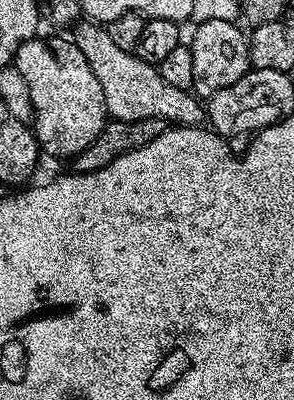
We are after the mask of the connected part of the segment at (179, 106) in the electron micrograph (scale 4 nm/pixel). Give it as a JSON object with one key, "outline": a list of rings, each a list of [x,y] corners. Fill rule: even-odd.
{"outline":[[[81,22],[76,25],[75,31],[77,31],[75,43],[79,46],[79,50],[83,50],[83,58],[87,58],[91,70],[95,70],[99,86],[103,86],[105,110],[112,119],[159,118],[173,126],[197,126],[206,119],[206,109],[192,91],[163,82],[156,67],[143,62],[137,57],[136,52],[119,50],[119,46],[115,46],[115,42],[111,39],[111,34],[107,34],[107,30],[100,23]]]}

